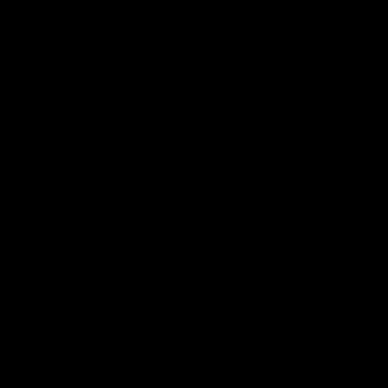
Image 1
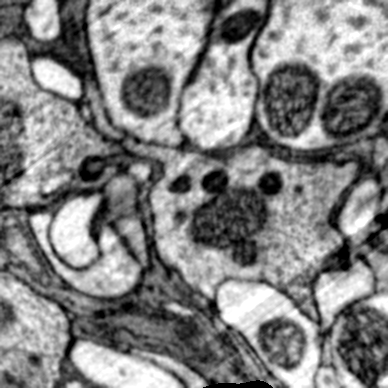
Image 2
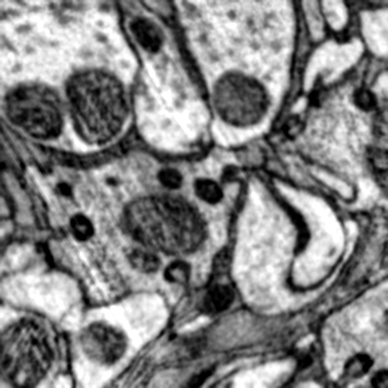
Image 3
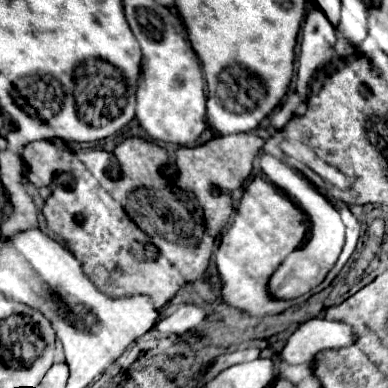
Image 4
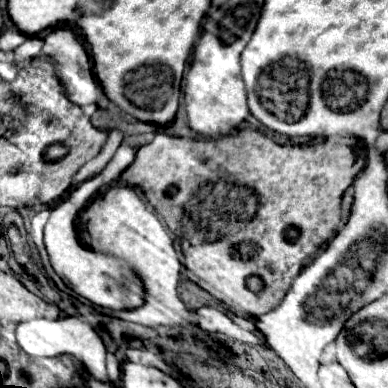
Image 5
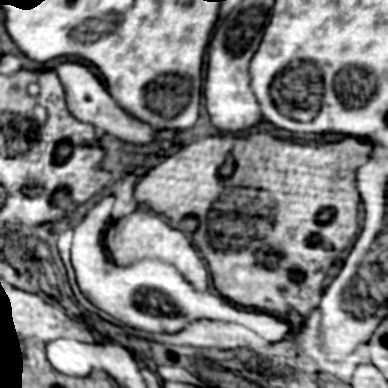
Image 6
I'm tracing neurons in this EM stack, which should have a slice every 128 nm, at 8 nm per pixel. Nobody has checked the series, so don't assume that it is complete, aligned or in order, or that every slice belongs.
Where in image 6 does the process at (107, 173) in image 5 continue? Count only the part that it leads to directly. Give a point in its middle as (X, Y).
(148, 296)

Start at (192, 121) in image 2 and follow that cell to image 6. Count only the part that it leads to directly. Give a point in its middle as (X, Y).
(230, 105)

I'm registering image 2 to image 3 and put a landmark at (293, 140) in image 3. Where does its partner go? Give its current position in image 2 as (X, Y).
(94, 133)

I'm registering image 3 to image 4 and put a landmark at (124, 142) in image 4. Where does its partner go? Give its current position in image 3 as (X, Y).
(124, 151)

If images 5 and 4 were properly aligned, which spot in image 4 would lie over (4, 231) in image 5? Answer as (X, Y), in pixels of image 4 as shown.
(383, 231)

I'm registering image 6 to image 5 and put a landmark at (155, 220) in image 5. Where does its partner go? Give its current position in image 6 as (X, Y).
(178, 233)

